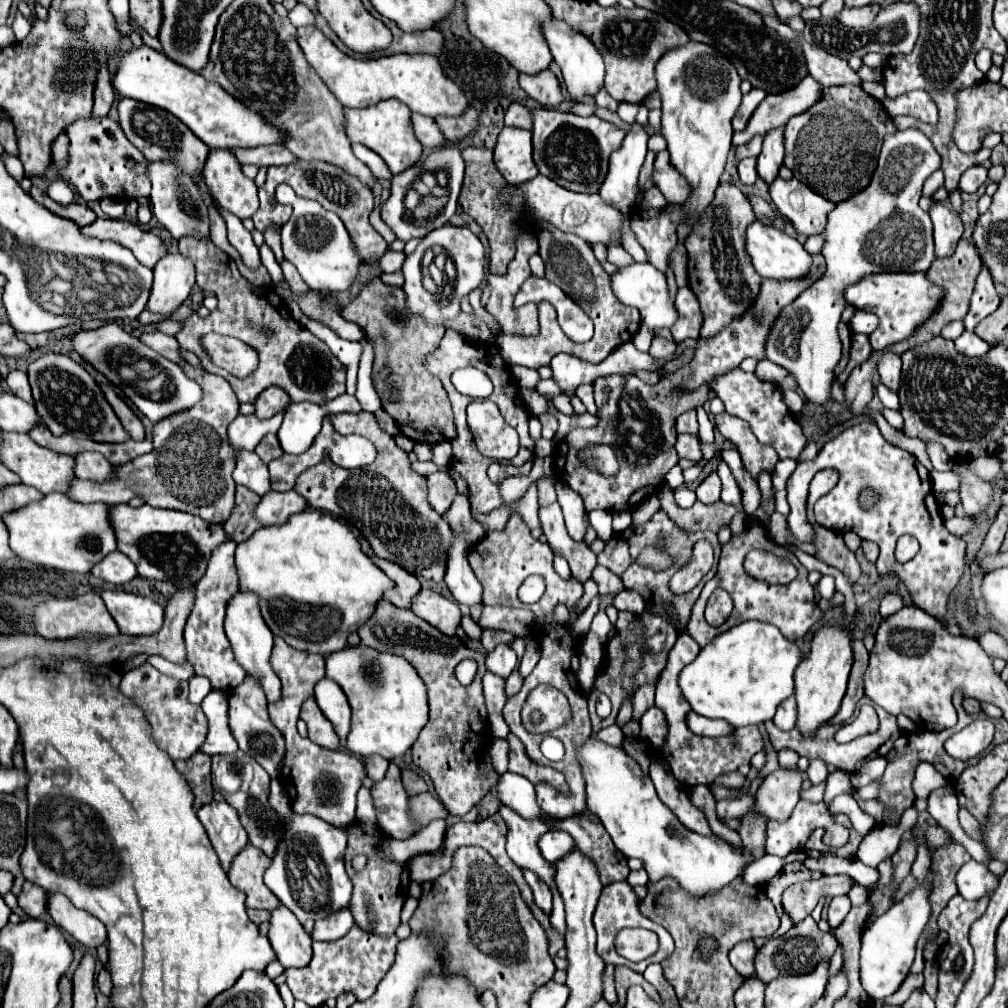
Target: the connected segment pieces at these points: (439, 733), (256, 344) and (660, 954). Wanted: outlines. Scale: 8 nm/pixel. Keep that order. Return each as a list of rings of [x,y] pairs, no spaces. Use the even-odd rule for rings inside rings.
[[[380,600],[376,604],[372,618],[358,628],[358,636],[364,646],[404,656],[424,680],[428,690],[430,720],[412,746],[414,764],[430,774],[438,798],[452,816],[462,816],[470,812],[470,808],[476,806],[498,780],[498,772],[492,772],[488,780],[480,780],[480,776],[476,776],[476,764],[480,762],[480,756],[484,756],[492,744],[492,732],[486,718],[480,682],[486,674],[484,654],[466,648],[456,636],[444,636],[410,610],[396,608],[386,600]],[[464,658],[472,658],[478,662],[478,672],[470,686],[462,686],[454,676],[454,668]]]
[[[184,236],[178,240],[178,248],[182,254],[186,254],[194,260],[196,284],[202,292],[210,292],[218,298],[218,308],[206,320],[204,318],[192,318],[192,316],[178,320],[182,324],[182,330],[176,334],[176,340],[184,350],[194,352],[200,358],[202,366],[210,374],[220,374],[222,378],[226,378],[240,402],[254,402],[256,396],[270,386],[282,388],[294,402],[308,400],[308,402],[316,402],[316,404],[322,404],[322,402],[332,400],[332,398],[346,392],[344,366],[332,356],[330,348],[320,338],[316,338],[304,326],[296,324],[296,320],[288,312],[286,302],[276,294],[274,288],[268,290],[266,286],[250,284],[238,272],[234,260],[226,252],[216,248],[210,238],[200,240],[194,236]],[[264,324],[274,330],[274,336],[270,340],[266,340],[258,332],[258,328]],[[208,332],[232,336],[232,338],[238,338],[238,340],[246,342],[248,346],[252,346],[260,358],[256,372],[252,372],[246,378],[236,378],[236,376],[224,372],[222,368],[218,368],[216,364],[212,364],[210,356],[206,354],[206,348],[200,342],[200,338]]]
[[[614,882],[614,884],[604,886],[602,896],[600,896],[600,900],[598,900],[598,906],[596,906],[596,912],[594,912],[594,928],[596,928],[596,932],[598,932],[596,950],[598,950],[600,958],[602,958],[606,964],[628,966],[628,968],[632,968],[634,972],[644,972],[644,968],[646,968],[650,962],[632,964],[632,962],[624,960],[622,956],[618,956],[616,950],[614,950],[614,936],[616,936],[616,932],[618,932],[620,928],[624,928],[624,926],[644,926],[644,928],[654,930],[654,932],[658,934],[658,938],[660,938],[660,948],[658,948],[658,952],[656,952],[656,958],[650,958],[650,962],[662,962],[664,958],[668,958],[668,956],[674,952],[674,940],[672,940],[672,936],[670,936],[662,926],[650,922],[648,918],[644,918],[644,916],[640,914],[640,910],[638,910],[638,898],[636,898],[636,894],[632,892],[630,884],[628,884],[628,882]]]

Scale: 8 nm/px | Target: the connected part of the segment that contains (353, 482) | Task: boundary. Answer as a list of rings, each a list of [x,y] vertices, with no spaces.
[[[344,412],[330,416],[338,434],[360,434],[376,446],[376,460],[370,466],[346,470],[330,460],[308,468],[296,480],[294,490],[306,498],[308,506],[336,514],[340,520],[356,526],[370,542],[376,556],[386,558],[414,576],[424,576],[432,582],[442,582],[452,548],[452,530],[428,504],[426,478],[412,470],[408,452],[396,446],[394,438],[384,432],[372,412]]]

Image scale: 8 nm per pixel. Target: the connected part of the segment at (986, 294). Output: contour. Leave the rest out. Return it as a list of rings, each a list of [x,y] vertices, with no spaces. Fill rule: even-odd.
[[[982,268],[978,278],[976,278],[976,290],[972,294],[972,302],[970,302],[970,312],[964,318],[966,330],[974,332],[976,324],[980,320],[984,320],[988,314],[992,314],[1000,304],[1000,296],[992,284],[992,276],[988,276],[988,270]]]

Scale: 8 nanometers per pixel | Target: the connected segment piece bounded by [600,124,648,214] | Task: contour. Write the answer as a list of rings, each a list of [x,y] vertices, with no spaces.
[[[632,124],[618,152],[610,156],[608,174],[600,186],[600,196],[606,204],[618,208],[622,214],[630,214],[634,198],[638,194],[638,174],[646,156],[648,132],[640,124]]]

